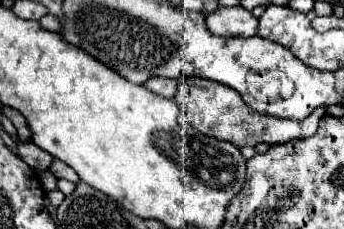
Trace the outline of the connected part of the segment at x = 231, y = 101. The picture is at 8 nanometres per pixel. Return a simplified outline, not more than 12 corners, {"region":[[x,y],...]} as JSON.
{"region":[[183,78],[181,124],[237,148],[317,132],[325,108],[293,122],[245,106],[237,90]]}

